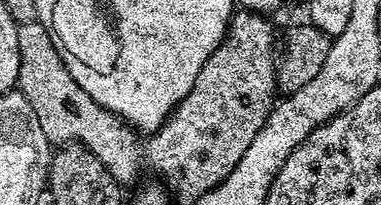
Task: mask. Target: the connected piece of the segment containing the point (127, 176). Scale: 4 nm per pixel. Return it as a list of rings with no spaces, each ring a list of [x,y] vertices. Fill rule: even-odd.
[[[39,21],[19,24],[18,57],[20,60],[18,61],[16,87],[26,97],[26,101],[30,101],[30,105],[38,117],[38,125],[42,125],[42,133],[46,133],[49,144],[80,143],[86,149],[90,149],[90,153],[94,153],[94,157],[98,157],[98,161],[102,161],[102,165],[106,165],[110,177],[114,177],[116,183],[127,185],[127,183],[134,182],[136,166],[140,163],[140,147],[136,144],[135,139],[137,136],[115,115],[110,114],[105,107],[99,107],[94,101],[94,97],[90,97],[90,93],[86,93],[82,89],[82,85],[78,85],[78,81],[74,81],[74,77],[70,77],[62,57],[58,57],[58,49],[54,49],[54,41],[50,37],[50,33]]]

